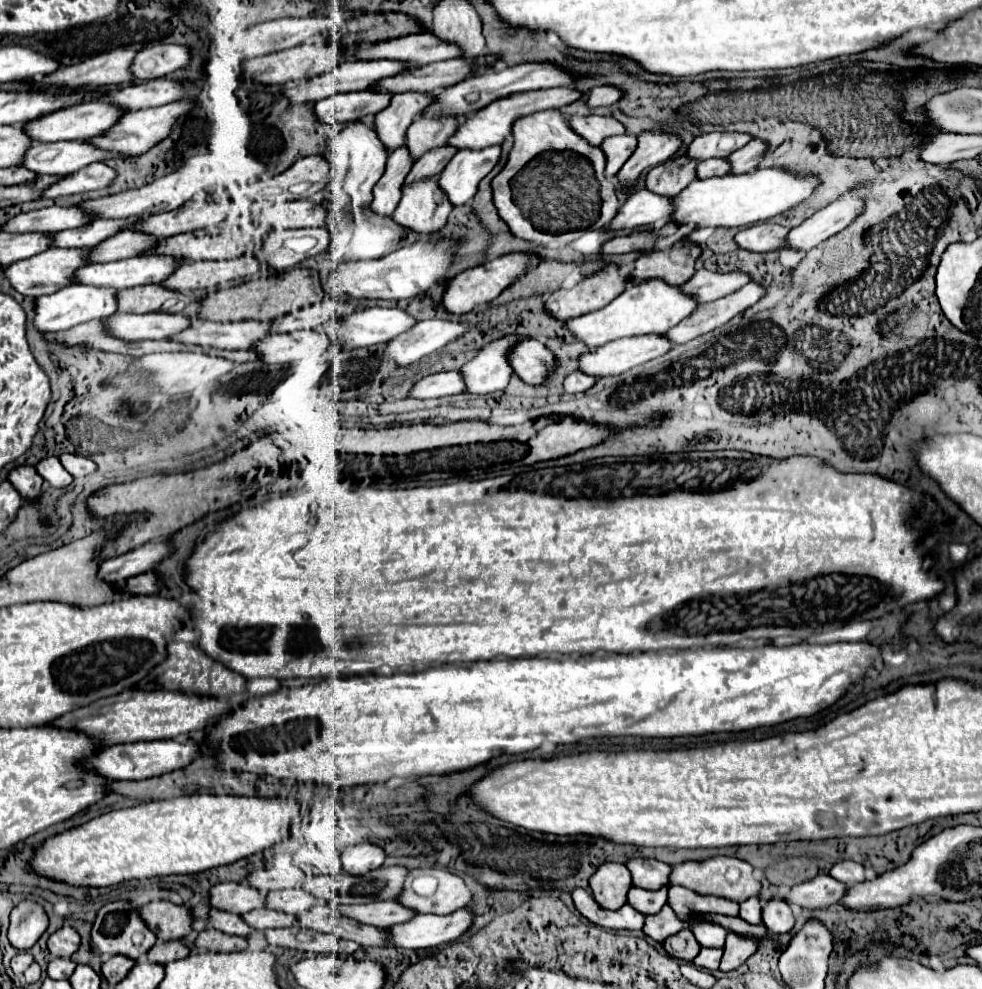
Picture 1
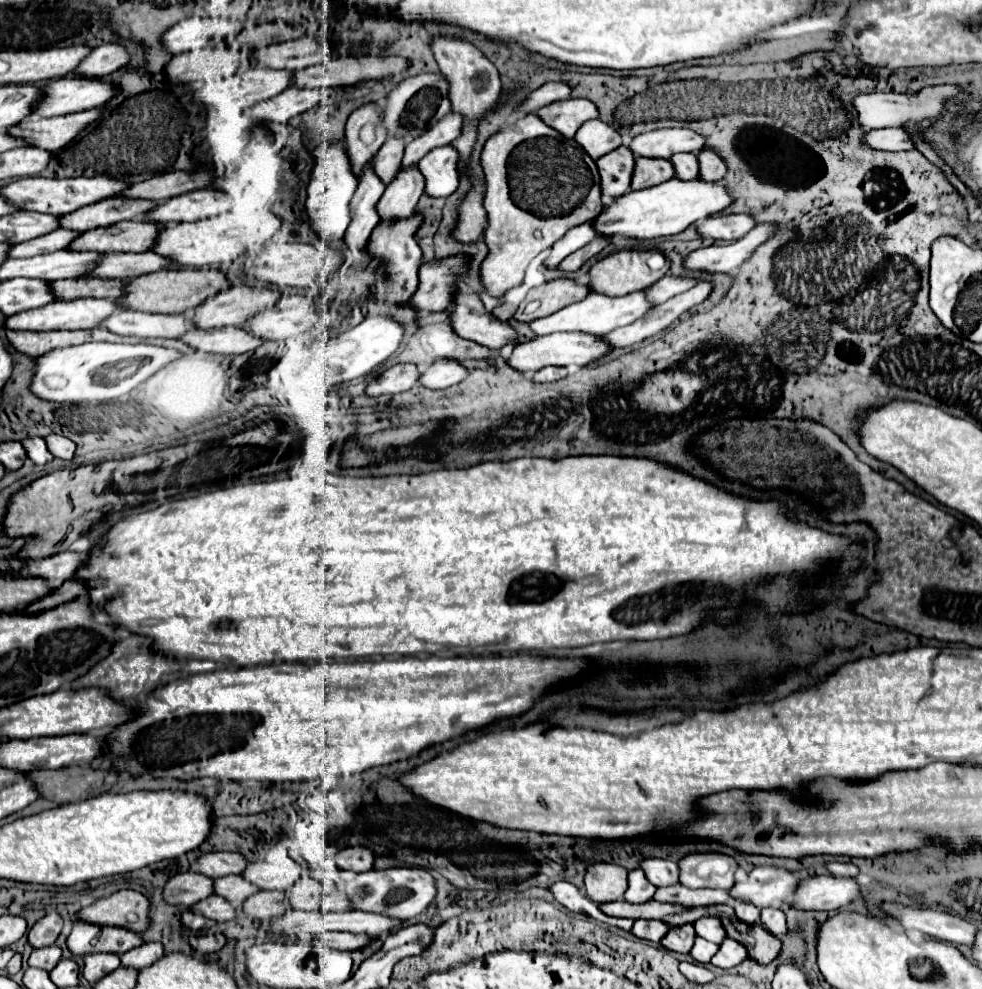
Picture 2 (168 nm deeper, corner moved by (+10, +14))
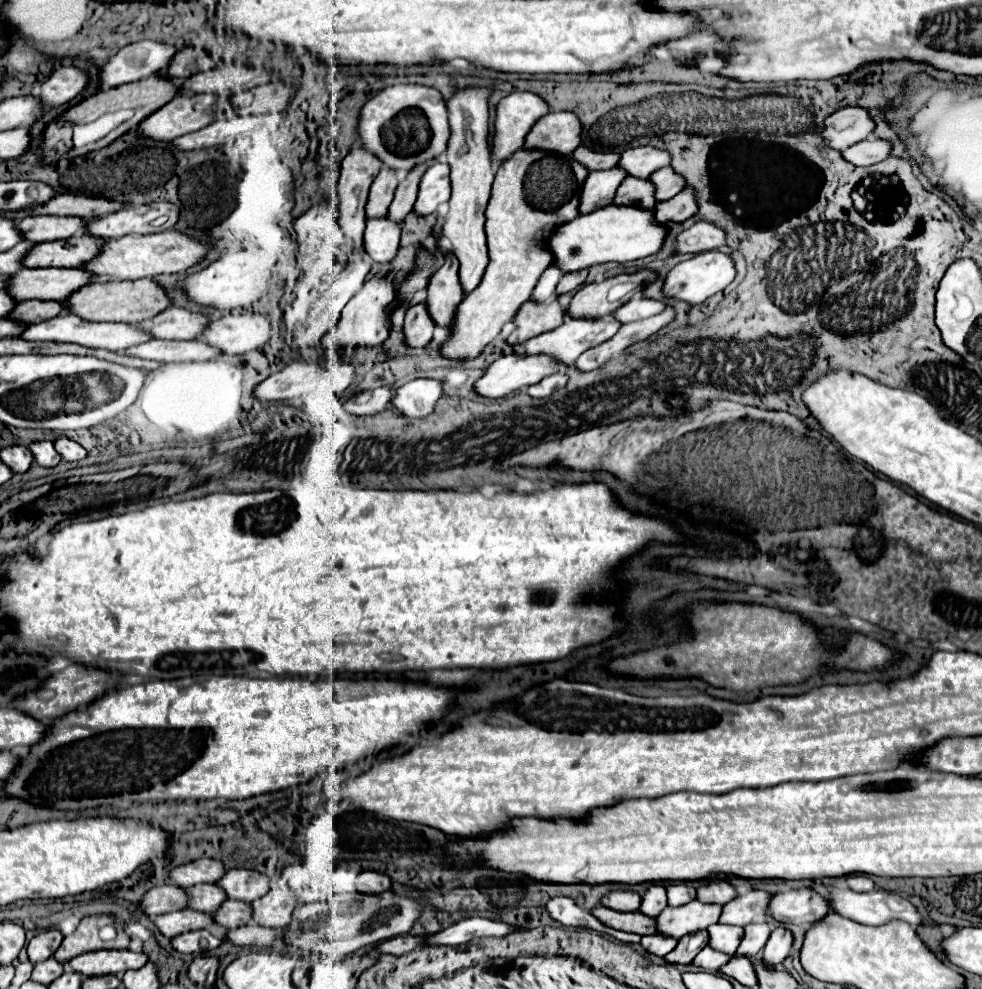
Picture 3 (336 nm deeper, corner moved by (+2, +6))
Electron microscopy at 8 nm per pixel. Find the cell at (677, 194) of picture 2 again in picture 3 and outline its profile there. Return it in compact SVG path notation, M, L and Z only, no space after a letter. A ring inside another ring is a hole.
M611 204L555 228L547 238L547 248L553 254L553 266L567 274L605 262L627 262L651 256L661 250L665 234L667 226L655 222L655 210L641 210L635 206L621 208Z

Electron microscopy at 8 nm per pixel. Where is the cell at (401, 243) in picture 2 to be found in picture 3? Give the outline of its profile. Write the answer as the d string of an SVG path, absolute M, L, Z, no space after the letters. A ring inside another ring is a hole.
M379 274L373 280L369 280L361 288L361 292L355 294L349 300L349 304L345 306L345 310L341 314L339 330L335 332L335 338L337 338L337 342L349 342L351 346L339 346L341 350L347 350L347 348L373 348L373 346L379 346L387 338L387 334L389 334L387 322L391 320L391 314L393 314L391 304L395 300L395 290L397 288L385 278L385 274Z

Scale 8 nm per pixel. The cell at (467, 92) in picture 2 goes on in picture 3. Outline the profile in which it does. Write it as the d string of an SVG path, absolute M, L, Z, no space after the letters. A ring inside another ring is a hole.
M467 88L455 92L449 100L449 124L451 138L447 146L447 162L451 166L451 186L453 196L449 200L449 214L443 224L443 238L451 244L451 250L459 258L459 282L463 284L463 294L473 292L489 264L487 256L487 236L485 236L485 208L491 198L491 184L495 176L495 168L491 166L487 132L489 132L489 110L487 98L489 88Z

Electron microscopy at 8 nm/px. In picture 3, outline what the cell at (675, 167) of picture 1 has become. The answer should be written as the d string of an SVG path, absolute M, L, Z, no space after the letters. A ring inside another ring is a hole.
M625 178L623 184L617 188L615 194L615 204L625 206L625 204L639 204L639 208L655 208L655 188L649 180L639 180L639 178Z

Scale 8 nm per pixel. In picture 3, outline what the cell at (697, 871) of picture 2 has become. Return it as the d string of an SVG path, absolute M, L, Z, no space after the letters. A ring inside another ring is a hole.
M725 880L709 882L709 884L703 884L703 886L697 888L697 900L699 902L727 904L733 898L735 898L735 888L729 882L725 882Z

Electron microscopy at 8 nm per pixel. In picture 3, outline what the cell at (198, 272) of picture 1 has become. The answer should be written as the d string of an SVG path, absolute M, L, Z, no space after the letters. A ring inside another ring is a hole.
M21 268L17 274L13 274L15 280L11 280L11 288L7 288L7 292L11 292L11 296L15 296L17 302L23 300L57 300L63 302L71 292L75 292L77 288L81 288L83 284L87 284L91 280L91 276L87 276L87 272L79 272L79 268Z

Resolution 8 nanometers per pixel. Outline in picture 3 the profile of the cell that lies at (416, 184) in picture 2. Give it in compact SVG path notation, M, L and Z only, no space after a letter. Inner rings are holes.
M389 218L367 220L365 228L365 250L375 262L391 262L399 250L401 226L393 224Z

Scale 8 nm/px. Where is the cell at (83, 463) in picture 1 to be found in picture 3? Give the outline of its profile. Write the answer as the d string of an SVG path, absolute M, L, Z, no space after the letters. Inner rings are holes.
M69 438L55 440L55 450L61 454L63 460L83 460L87 456L85 448L81 444L77 444L75 440L69 440Z

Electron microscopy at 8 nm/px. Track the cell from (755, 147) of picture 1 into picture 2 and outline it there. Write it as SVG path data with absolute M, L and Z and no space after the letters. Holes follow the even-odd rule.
M713 148L699 150L697 158L699 158L699 178L701 180L713 182L713 180L721 180L725 176L727 164L719 154L713 152Z

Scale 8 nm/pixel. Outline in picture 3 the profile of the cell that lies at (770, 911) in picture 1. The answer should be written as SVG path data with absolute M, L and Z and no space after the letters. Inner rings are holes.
M775 928L771 932L769 942L767 942L763 956L761 956L761 962L765 962L765 968L769 968L769 970L779 968L783 964L783 960L787 958L791 946L793 946L791 932L785 928Z

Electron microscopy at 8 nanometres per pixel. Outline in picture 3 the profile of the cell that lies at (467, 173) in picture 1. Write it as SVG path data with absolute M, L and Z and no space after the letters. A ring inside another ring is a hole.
M437 160L431 164L421 182L419 182L419 196L415 202L415 214L417 216L429 216L433 214L439 204L449 202L451 198L451 182L449 182L449 164L443 160Z

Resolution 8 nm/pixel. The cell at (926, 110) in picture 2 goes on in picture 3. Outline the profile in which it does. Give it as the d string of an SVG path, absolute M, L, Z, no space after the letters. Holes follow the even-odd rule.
M841 108L829 114L823 122L823 140L833 150L849 148L855 142L869 138L875 130L875 124L865 108Z

